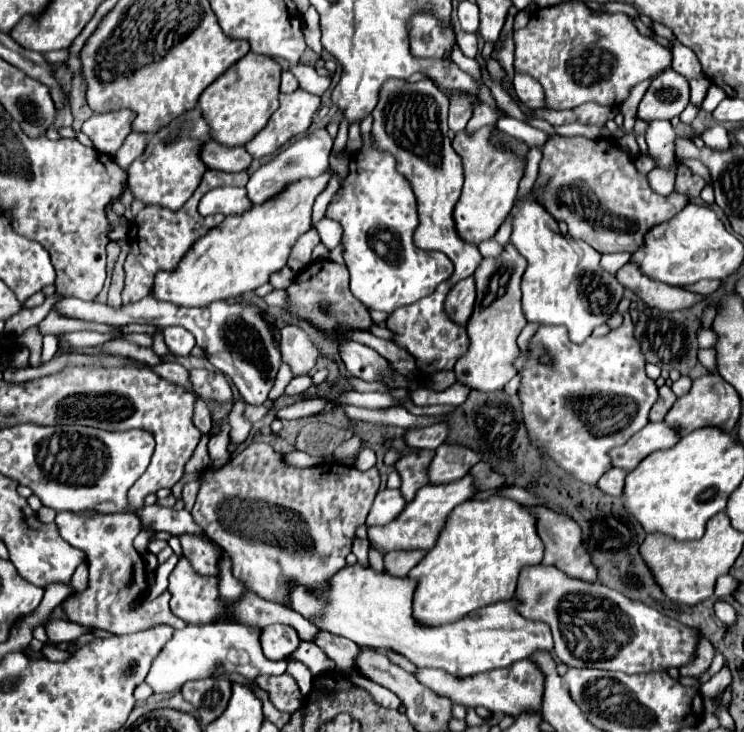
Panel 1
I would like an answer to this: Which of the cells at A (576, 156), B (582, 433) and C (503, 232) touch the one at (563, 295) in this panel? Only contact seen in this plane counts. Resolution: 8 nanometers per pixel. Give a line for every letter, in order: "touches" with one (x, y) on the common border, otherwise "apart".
A: touches (543, 207)
B: touches (566, 332)
C: touches (512, 227)

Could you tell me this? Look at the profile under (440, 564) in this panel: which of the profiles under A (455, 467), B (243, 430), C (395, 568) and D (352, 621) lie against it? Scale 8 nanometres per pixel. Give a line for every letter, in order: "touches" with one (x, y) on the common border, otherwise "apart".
A: apart
B: apart
C: touches (417, 564)
D: touches (420, 621)

